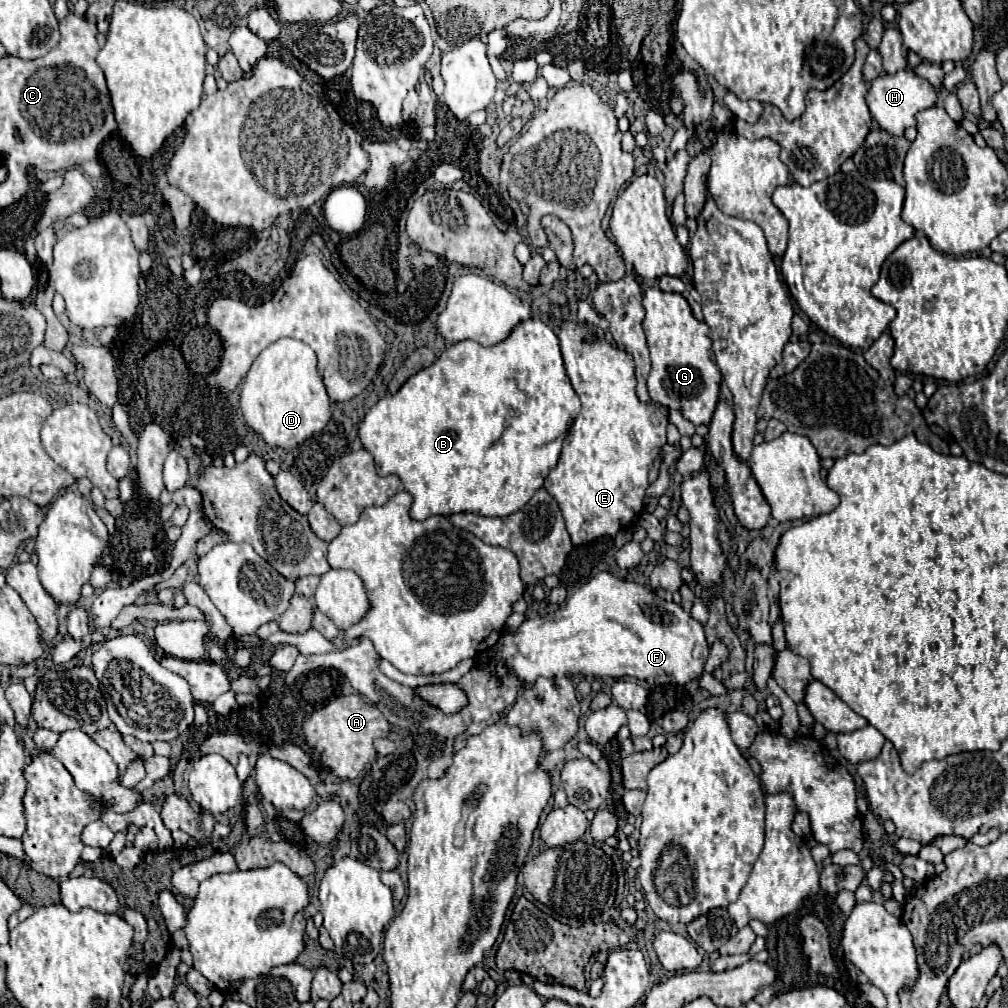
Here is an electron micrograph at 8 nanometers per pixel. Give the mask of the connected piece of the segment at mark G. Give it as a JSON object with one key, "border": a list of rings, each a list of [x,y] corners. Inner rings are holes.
{"border":[[[648,288],[644,292],[644,330],[650,348],[652,370],[648,392],[652,402],[678,410],[692,424],[710,424],[720,394],[720,368],[716,364],[710,340],[710,328],[692,316],[690,304],[682,294]]]}

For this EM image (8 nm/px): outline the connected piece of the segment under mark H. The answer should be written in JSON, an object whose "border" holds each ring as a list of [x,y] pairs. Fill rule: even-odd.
{"border":[[[904,70],[898,74],[882,74],[870,84],[870,92],[866,96],[870,114],[876,118],[880,128],[884,128],[892,136],[902,136],[908,126],[916,124],[916,112],[930,108],[936,104],[936,90],[932,84],[920,76],[916,76],[912,70]]]}

